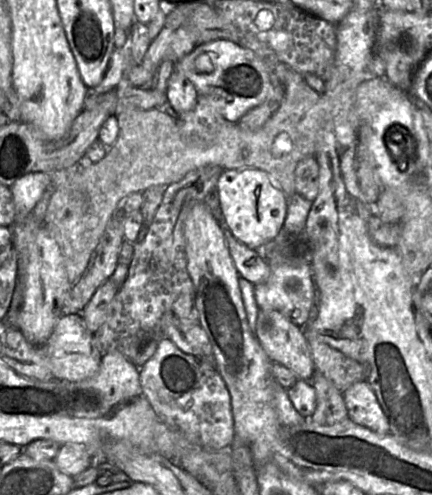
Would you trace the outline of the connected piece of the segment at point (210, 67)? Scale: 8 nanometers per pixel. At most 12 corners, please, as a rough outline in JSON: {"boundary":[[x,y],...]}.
{"boundary":[[229,40],[198,44],[174,70],[228,123],[262,104],[263,62]]}

